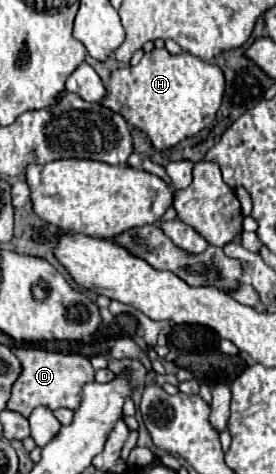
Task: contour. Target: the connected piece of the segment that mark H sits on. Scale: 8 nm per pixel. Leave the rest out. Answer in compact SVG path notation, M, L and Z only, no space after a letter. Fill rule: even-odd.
M154 49L136 67L130 65L112 71L106 89L108 93L100 105L122 115L130 127L146 133L156 151L166 151L214 121L222 103L224 77L218 65L206 63L190 53L174 57L166 49Z

